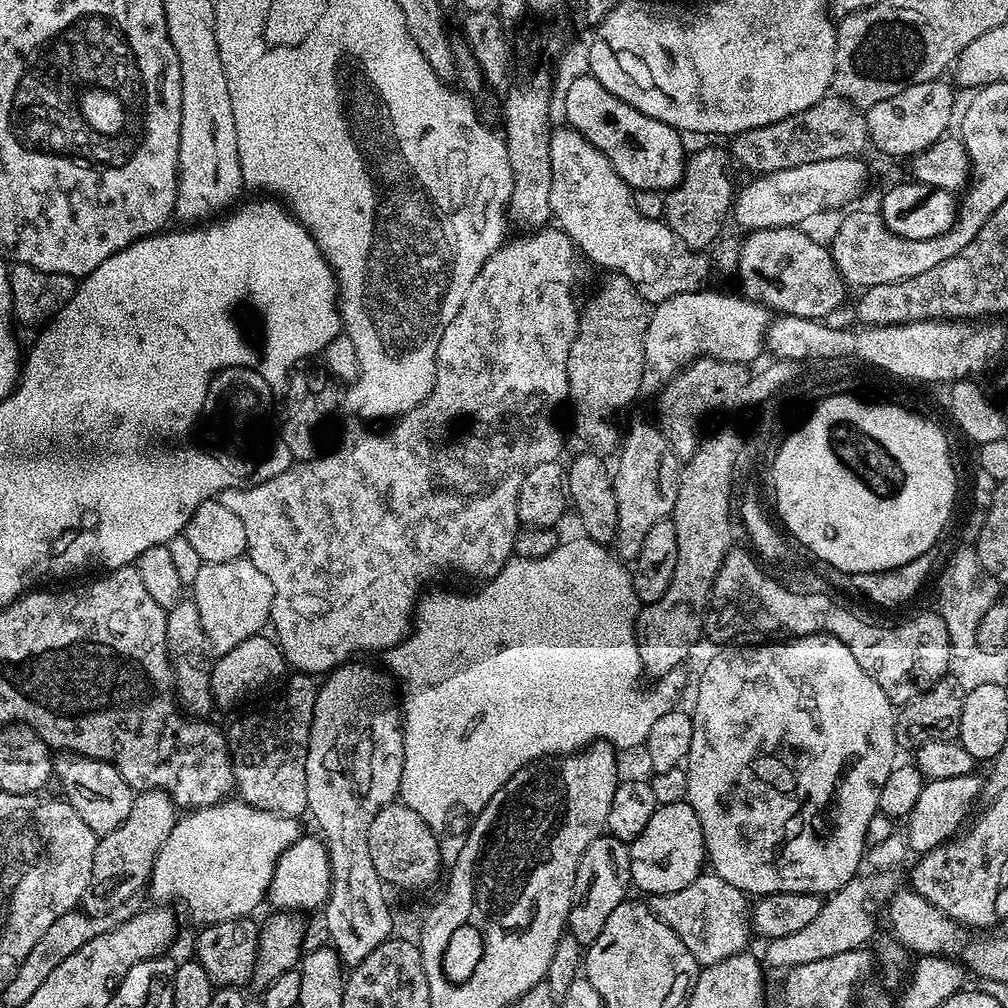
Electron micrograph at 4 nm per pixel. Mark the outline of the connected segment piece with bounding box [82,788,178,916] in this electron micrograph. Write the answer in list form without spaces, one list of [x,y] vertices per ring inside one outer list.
[[[155,788],[149,792],[139,793],[132,801],[132,809],[126,818],[126,822],[122,822],[114,830],[103,833],[96,841],[92,877],[88,883],[88,891],[82,901],[83,911],[91,916],[104,916],[118,906],[129,903],[139,888],[143,884],[145,887],[149,883],[154,862],[158,858],[166,838],[170,838],[170,830],[174,830],[177,819],[178,805],[168,797],[163,788]]]

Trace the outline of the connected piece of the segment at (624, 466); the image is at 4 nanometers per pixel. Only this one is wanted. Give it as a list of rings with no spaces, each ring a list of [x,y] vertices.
[[[655,423],[636,424],[625,436],[623,433],[622,447],[616,458],[616,468],[614,464],[614,471],[611,473],[614,498],[618,502],[618,530],[614,552],[621,561],[632,562],[642,548],[642,541],[650,531],[650,526],[671,517],[682,464],[681,461],[676,461],[676,449],[660,433]]]

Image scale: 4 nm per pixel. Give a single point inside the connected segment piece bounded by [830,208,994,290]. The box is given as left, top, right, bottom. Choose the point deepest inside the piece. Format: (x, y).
(867, 253)

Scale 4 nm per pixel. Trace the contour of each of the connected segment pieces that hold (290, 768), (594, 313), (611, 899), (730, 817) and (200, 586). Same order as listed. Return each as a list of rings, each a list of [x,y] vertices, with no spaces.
[[[308,674],[293,677],[284,693],[269,708],[242,717],[232,729],[227,729],[226,735],[228,750],[232,754],[232,769],[236,774],[236,788],[244,803],[264,808],[267,812],[300,818],[308,812],[306,754],[318,684]]]
[[[608,274],[604,280],[604,285],[593,294],[588,300],[588,305],[583,305],[580,314],[580,325],[576,331],[574,342],[570,346],[570,354],[566,362],[566,374],[568,375],[568,400],[570,401],[570,408],[572,404],[572,420],[576,423],[576,432],[585,440],[587,447],[597,454],[615,453],[618,448],[618,432],[616,436],[616,424],[612,419],[635,398],[640,392],[640,383],[646,377],[646,365],[644,362],[644,339],[646,338],[646,326],[648,325],[648,317],[650,315],[650,308],[646,301],[636,292],[636,287],[621,274]]]
[[[601,834],[594,838],[594,842],[590,842],[590,846],[586,846],[582,862],[578,862],[567,931],[582,946],[592,944],[594,938],[602,934],[602,926],[606,926],[606,918],[610,918],[614,906],[621,904],[629,895],[632,875],[628,849],[629,845],[625,841],[614,838],[611,834]]]
[[[813,634],[788,638],[785,644],[760,644],[757,648],[724,646],[708,660],[696,688],[696,708],[691,709],[694,738],[690,742],[686,771],[688,774],[687,804],[698,814],[702,826],[706,860],[711,871],[730,886],[745,894],[770,892],[809,892],[823,897],[839,890],[848,880],[848,868],[840,868],[840,792],[876,792],[876,772],[890,772],[897,763],[897,709],[886,698],[886,690],[858,666],[858,658],[842,646],[838,638]]]
[[[241,558],[204,564],[190,586],[190,598],[198,606],[198,618],[202,618],[208,648],[216,654],[223,654],[265,631],[264,624],[266,628],[272,619],[274,586],[270,586],[270,578],[266,578],[252,560]]]

